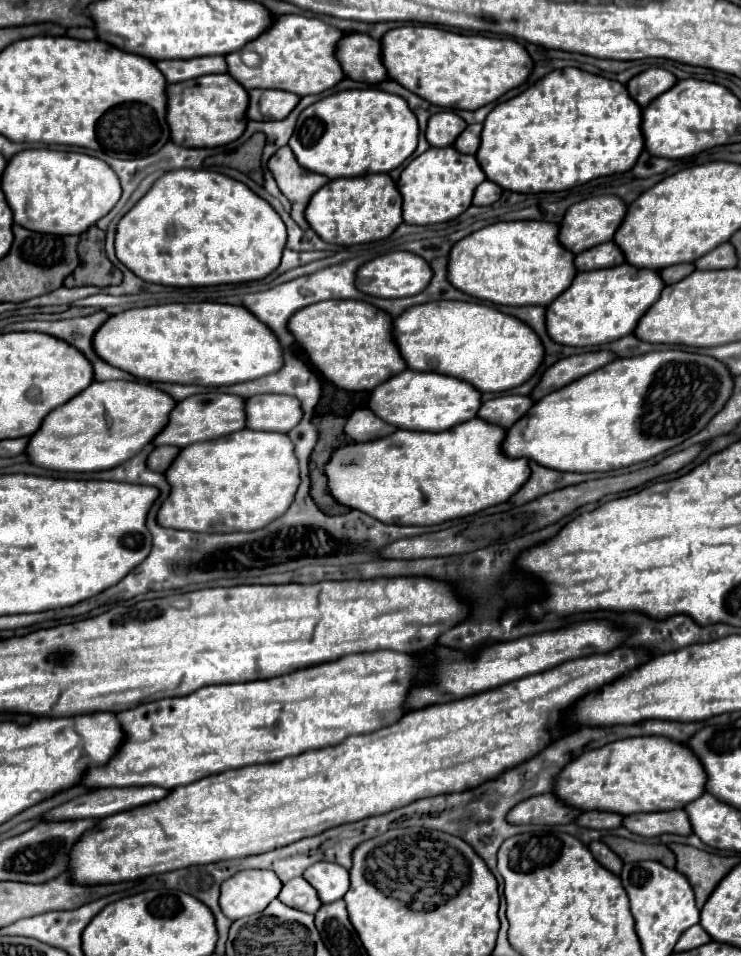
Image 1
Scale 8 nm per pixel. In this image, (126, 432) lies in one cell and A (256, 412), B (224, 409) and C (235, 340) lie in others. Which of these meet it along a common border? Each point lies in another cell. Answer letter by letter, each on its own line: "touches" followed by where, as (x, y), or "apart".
A: apart
B: touches (163, 425)
C: touches (144, 380)

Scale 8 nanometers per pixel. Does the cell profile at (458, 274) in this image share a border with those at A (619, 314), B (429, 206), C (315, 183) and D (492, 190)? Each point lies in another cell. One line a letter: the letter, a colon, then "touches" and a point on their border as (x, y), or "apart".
A: touches (563, 291)
B: apart
C: apart
D: apart

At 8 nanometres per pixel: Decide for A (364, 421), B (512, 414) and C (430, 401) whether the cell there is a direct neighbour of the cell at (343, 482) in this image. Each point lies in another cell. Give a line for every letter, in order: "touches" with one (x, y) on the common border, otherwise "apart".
A: touches (376, 438)
B: touches (491, 422)
C: touches (436, 431)

